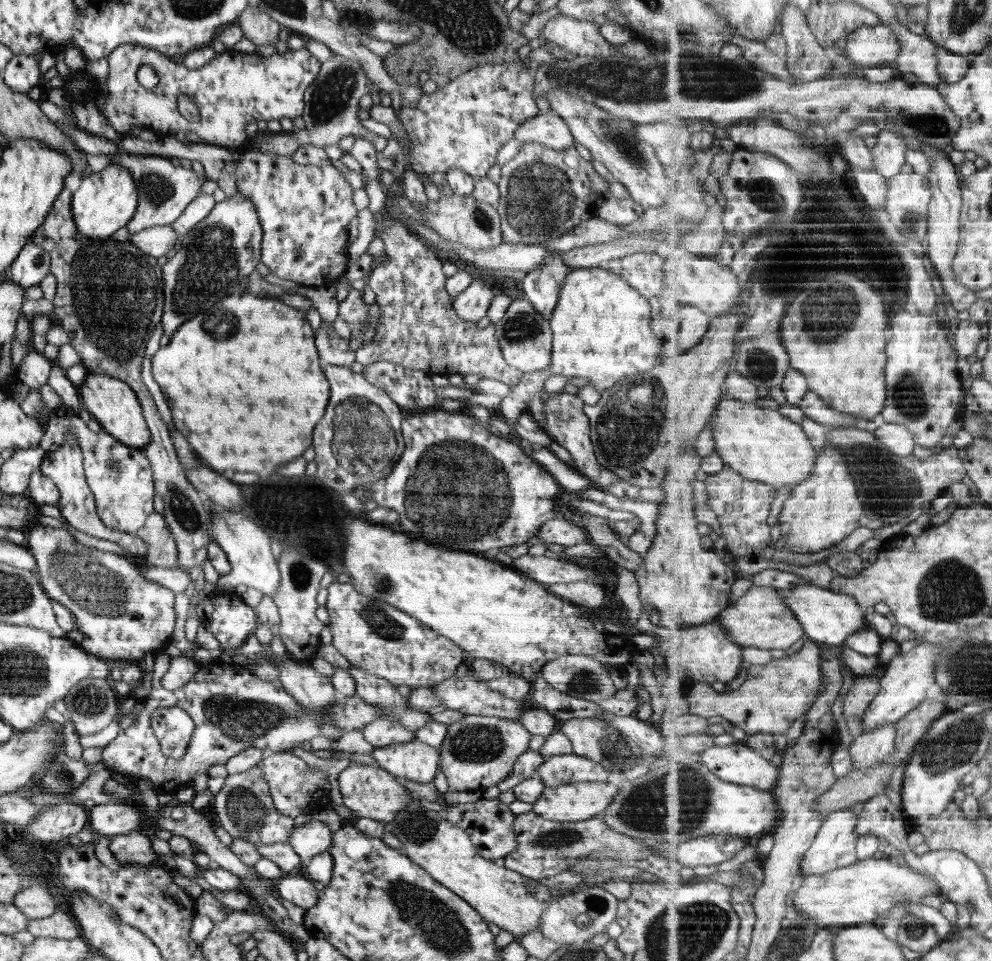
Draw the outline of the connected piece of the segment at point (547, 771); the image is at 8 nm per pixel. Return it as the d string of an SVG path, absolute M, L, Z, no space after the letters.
M573 752L548 757L535 776L540 777L546 787L557 787L586 781L608 782L610 772L603 764Z

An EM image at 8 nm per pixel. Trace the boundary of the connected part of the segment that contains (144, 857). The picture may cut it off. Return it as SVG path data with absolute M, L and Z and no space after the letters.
M140 831L110 837L108 848L121 864L156 866L161 861L153 851L150 839Z

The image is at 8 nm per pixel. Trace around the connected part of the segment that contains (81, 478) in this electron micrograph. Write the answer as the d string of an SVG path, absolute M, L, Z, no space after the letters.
M74 435L68 436L64 446L58 448L56 452L47 452L40 463L39 469L42 474L45 474L51 481L58 487L61 497L58 501L58 509L61 512L61 516L64 518L66 524L70 524L72 528L84 532L84 534L90 534L94 538L102 538L102 540L110 540L110 542L116 542L120 546L127 550L128 558L139 561L147 553L148 547L143 538L139 536L122 532L118 529L110 528L106 526L96 514L95 496L90 490L89 484L85 477L85 470L83 467L83 454L78 446L78 437Z

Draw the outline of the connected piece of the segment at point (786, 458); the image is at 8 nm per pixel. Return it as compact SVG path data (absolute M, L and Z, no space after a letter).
M726 396L718 407L718 415L713 420L712 428L714 428L714 436L718 440L718 453L726 459L729 466L745 474L746 478L761 480L778 488L791 486L793 490L803 482L810 480L817 470L822 450L818 450L814 446L812 438L808 436L808 432L804 430L801 422L792 420L792 418L783 414L780 409L762 408L756 403L744 402Z

